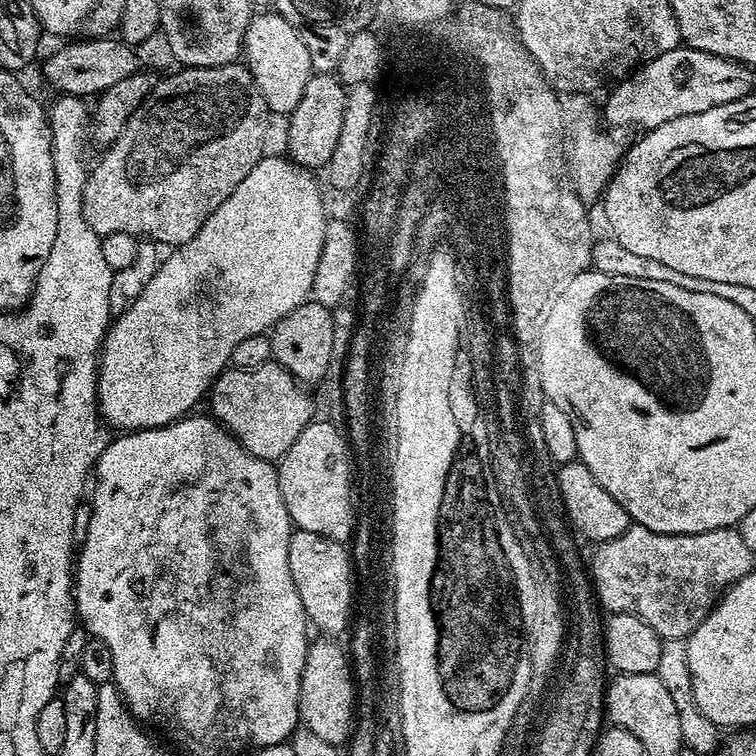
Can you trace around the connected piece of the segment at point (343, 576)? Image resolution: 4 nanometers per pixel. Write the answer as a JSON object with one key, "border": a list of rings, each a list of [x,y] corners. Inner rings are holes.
{"border":[[[299,530],[293,531],[288,543],[290,578],[294,578],[298,598],[302,598],[305,617],[313,629],[321,628],[324,634],[336,634],[332,632],[340,632],[346,626],[348,628],[348,619],[352,620],[354,616],[353,557],[344,547],[339,540]]]}

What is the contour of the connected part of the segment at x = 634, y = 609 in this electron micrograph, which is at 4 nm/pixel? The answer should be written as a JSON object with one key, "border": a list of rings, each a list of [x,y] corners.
{"border":[[[632,524],[618,538],[603,541],[597,548],[600,549],[592,556],[590,580],[601,609],[612,614],[627,612],[629,616],[638,617],[646,622],[646,626],[653,628],[664,642],[683,641],[691,636],[692,631],[708,617],[721,593],[754,568],[754,553],[748,549],[746,542],[742,542],[742,534],[736,526],[671,536],[651,532],[641,524]]]}

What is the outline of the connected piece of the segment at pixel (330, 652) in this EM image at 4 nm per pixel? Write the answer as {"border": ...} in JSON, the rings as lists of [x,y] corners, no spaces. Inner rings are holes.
{"border":[[[320,638],[313,639],[308,645],[306,662],[300,675],[300,698],[298,707],[300,709],[300,720],[303,727],[309,728],[314,734],[318,734],[325,742],[337,746],[344,746],[349,743],[354,729],[354,717],[357,715],[357,685],[354,683],[353,665],[350,663],[350,656],[342,647],[335,644],[335,639]]]}

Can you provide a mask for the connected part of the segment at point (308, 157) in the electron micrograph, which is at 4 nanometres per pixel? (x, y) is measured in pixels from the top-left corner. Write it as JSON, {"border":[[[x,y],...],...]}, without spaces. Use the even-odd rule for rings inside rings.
{"border":[[[314,74],[302,90],[301,100],[286,116],[288,122],[287,159],[305,170],[320,170],[330,162],[334,146],[338,146],[338,134],[342,134],[344,117],[344,98],[346,88],[335,75]]]}

